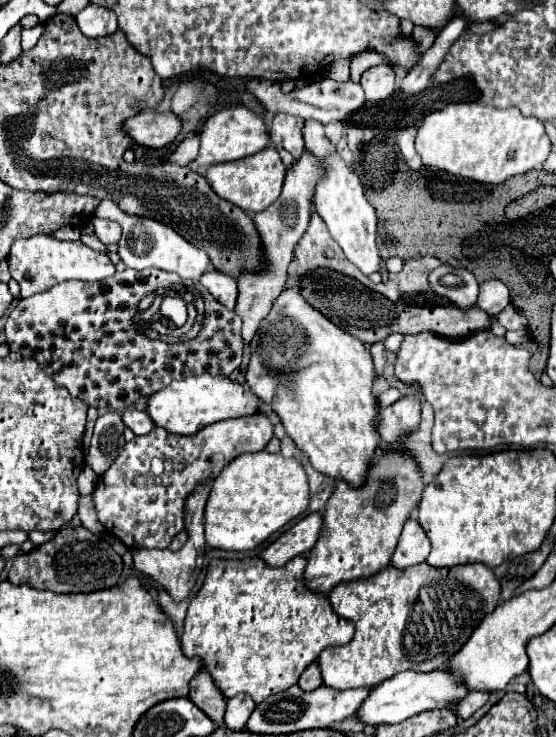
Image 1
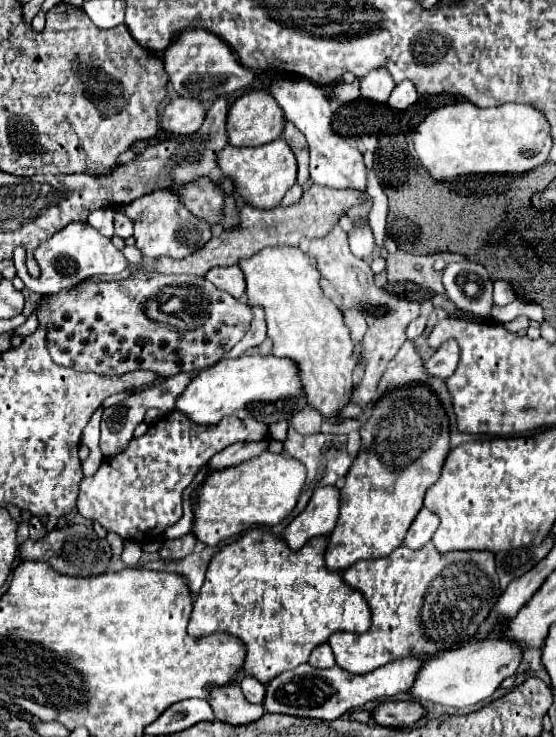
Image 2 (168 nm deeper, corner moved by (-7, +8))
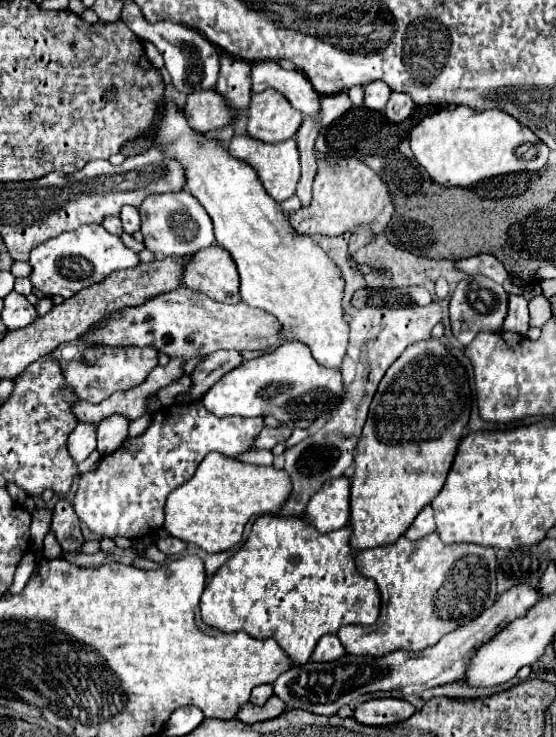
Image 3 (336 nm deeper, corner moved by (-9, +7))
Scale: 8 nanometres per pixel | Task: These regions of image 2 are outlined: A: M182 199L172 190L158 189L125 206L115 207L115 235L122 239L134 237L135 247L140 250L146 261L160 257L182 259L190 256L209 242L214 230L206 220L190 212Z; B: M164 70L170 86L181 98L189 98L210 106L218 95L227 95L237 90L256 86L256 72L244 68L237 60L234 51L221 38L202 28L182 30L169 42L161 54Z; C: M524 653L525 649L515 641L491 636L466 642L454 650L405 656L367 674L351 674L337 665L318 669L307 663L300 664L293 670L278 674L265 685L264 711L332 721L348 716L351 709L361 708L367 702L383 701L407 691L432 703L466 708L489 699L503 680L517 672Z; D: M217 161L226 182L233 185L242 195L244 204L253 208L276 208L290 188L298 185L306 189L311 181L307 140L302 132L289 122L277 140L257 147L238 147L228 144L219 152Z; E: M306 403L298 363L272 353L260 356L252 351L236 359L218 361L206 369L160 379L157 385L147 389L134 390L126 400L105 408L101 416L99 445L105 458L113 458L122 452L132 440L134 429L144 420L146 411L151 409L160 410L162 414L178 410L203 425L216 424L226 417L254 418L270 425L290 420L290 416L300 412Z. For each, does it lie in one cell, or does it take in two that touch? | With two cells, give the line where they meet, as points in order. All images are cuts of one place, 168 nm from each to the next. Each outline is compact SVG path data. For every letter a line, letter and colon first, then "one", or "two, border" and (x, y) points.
A: two, border (116, 212), (120, 210), (131, 219), (133, 236)
B: one
C: two, border (443, 652), (432, 657), (419, 670), (409, 691)
D: two, border (281, 136), (296, 160), (297, 184)
E: two, border (200, 370), (177, 397), (175, 409)

